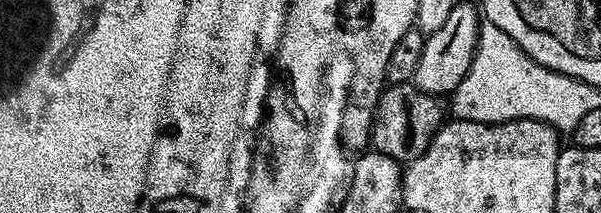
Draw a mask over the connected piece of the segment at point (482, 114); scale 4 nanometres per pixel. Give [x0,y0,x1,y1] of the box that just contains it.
[450,30,550,125]

